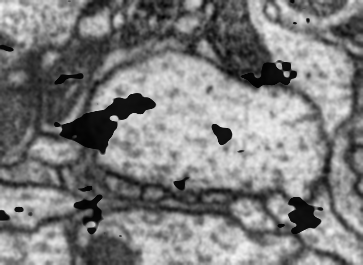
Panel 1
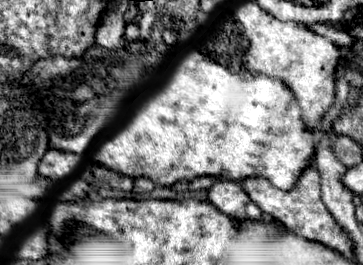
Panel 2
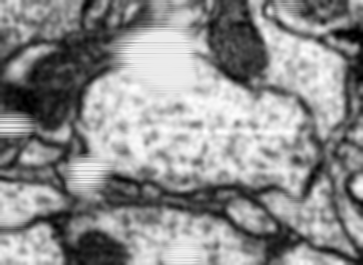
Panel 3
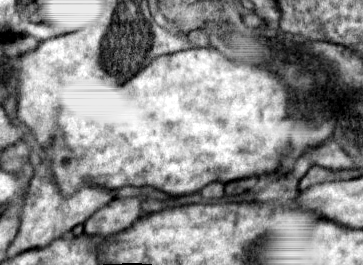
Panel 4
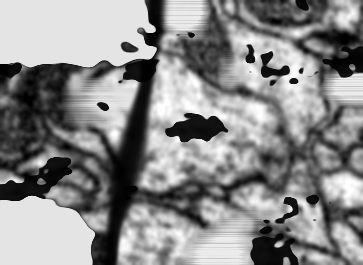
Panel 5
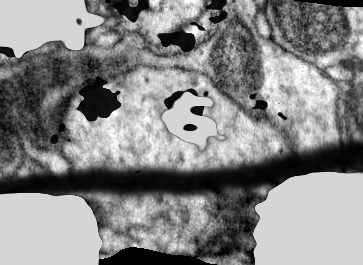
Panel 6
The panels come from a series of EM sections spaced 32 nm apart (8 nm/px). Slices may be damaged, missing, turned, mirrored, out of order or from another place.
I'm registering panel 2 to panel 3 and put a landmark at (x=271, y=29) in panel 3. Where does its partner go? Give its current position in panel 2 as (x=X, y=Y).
(x=251, y=13)

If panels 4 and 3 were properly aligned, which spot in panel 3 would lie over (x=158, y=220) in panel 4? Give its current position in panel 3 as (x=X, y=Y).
(x=204, y=220)

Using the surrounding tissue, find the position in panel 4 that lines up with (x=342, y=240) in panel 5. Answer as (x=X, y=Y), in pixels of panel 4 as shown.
(x=3, y=241)

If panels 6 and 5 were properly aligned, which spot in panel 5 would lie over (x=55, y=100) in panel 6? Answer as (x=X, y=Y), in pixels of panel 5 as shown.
(x=73, y=80)

